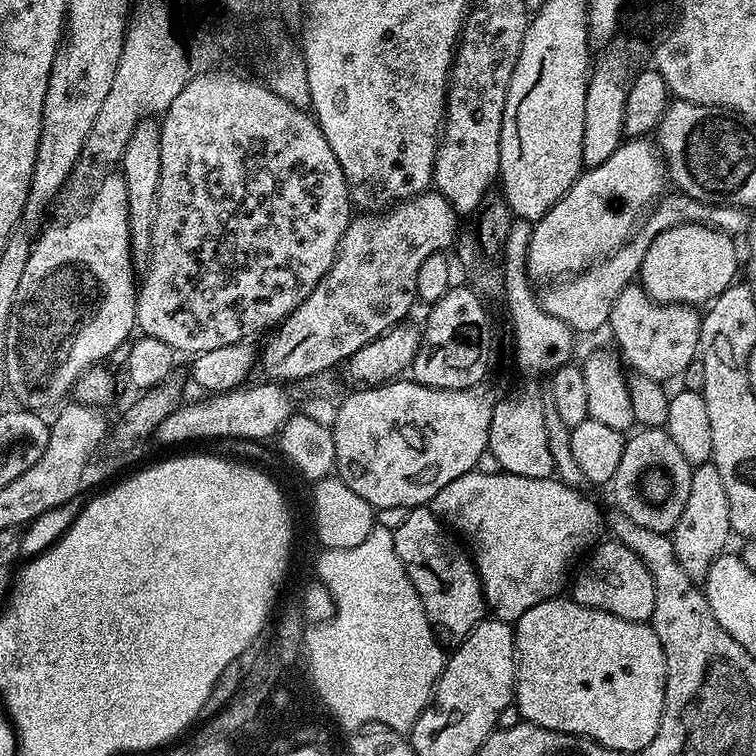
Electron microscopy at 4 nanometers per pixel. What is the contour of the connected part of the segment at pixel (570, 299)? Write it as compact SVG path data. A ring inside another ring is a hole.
M667 193L653 205L635 234L630 236L627 243L623 244L619 250L606 259L597 261L583 272L577 273L569 279L570 282L562 280L549 285L547 287L549 289L540 296L541 304L546 312L562 319L562 322L566 322L578 334L603 329L608 323L615 299L626 286L639 277L642 261L646 258L646 250L650 248L650 244L658 234L676 225L684 224L704 224L731 236L738 236L738 233L741 235L751 227L752 221L749 218L751 215L747 209L736 205L706 204L684 193L673 193Z

